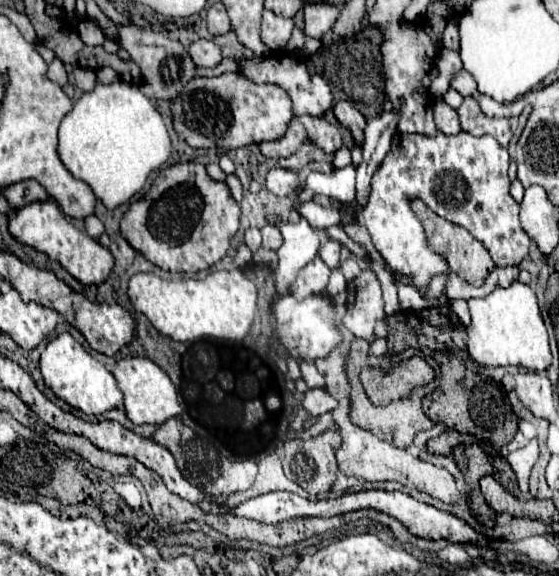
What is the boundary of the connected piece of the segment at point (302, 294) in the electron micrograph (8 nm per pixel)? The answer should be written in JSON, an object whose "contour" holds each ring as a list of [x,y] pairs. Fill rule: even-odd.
{"contour":[[[316,256],[310,264],[306,264],[300,270],[296,282],[292,284],[292,294],[296,294],[296,298],[306,298],[308,294],[324,292],[328,278],[330,278],[328,266]]]}

